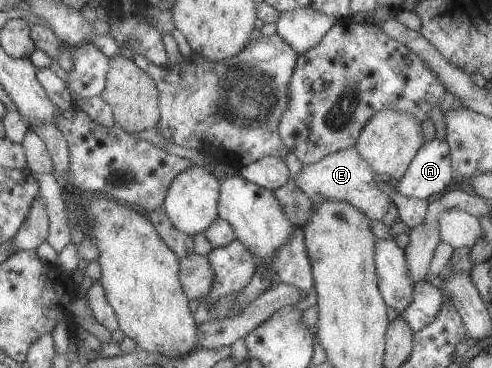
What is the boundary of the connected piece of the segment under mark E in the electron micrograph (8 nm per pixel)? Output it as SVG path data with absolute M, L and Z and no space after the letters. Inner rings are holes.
M354 147L332 153L316 164L304 165L294 180L316 205L325 198L346 201L361 210L370 220L379 221L392 208L390 197L376 188L377 175Z

